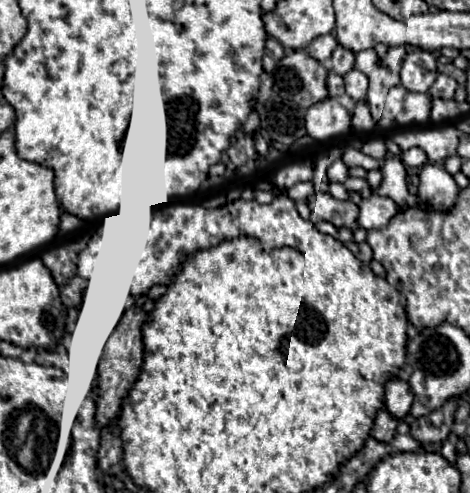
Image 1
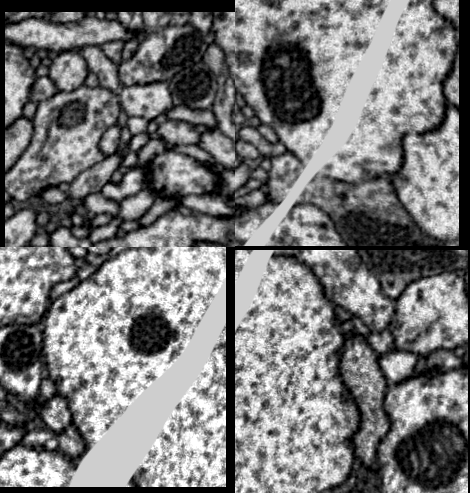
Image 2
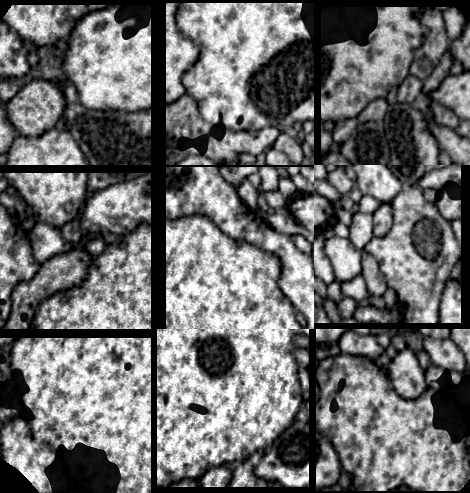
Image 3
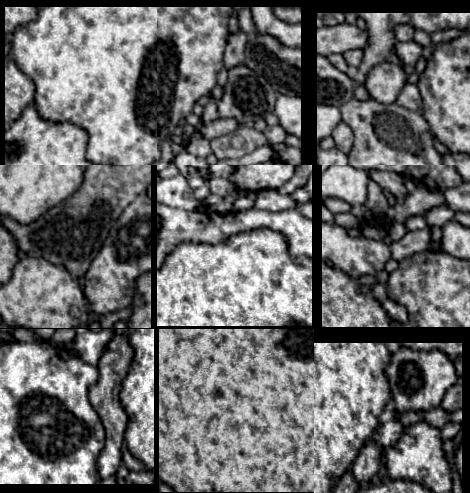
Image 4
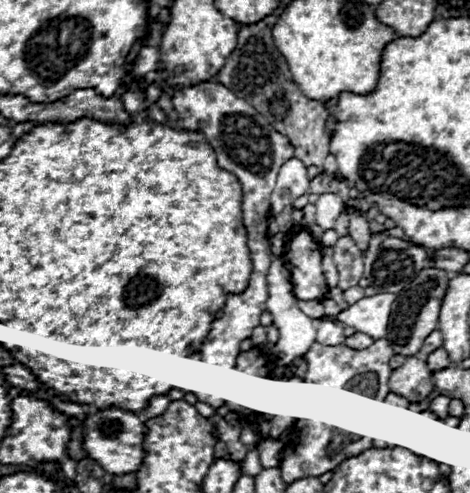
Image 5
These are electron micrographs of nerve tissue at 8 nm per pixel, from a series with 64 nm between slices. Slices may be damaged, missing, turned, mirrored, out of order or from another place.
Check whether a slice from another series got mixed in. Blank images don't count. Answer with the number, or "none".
none

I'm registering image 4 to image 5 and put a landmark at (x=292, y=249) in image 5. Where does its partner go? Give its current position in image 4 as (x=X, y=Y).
(x=240, y=188)

